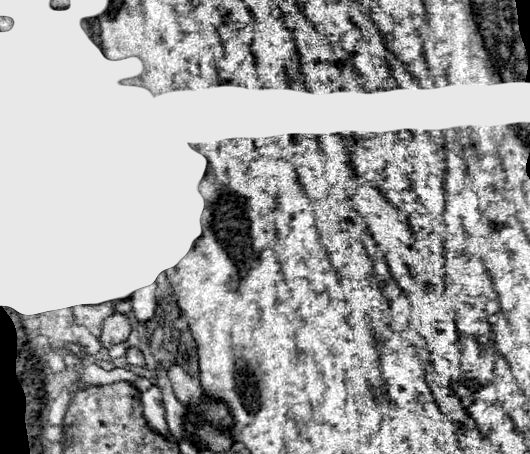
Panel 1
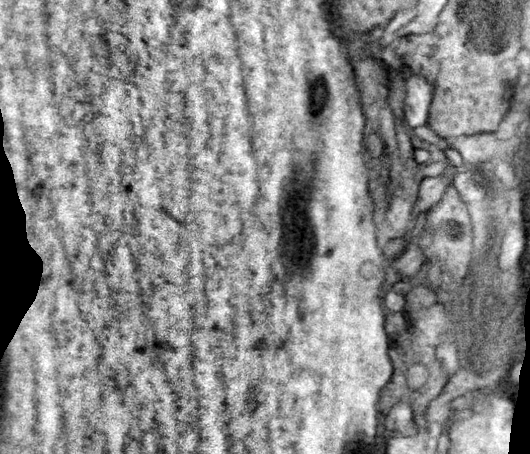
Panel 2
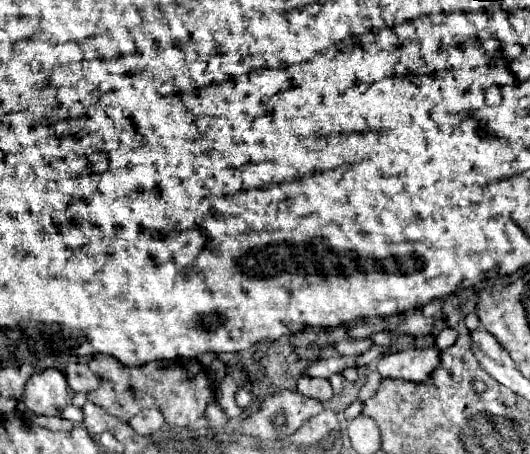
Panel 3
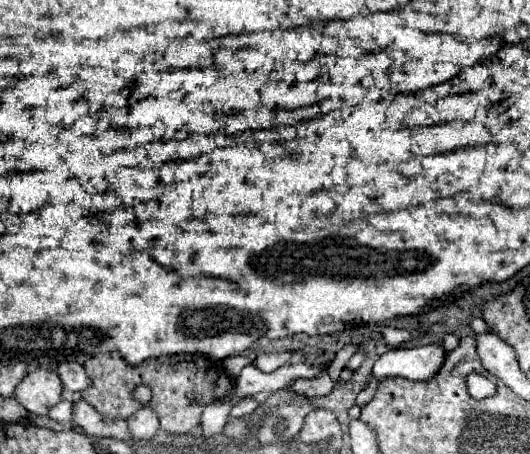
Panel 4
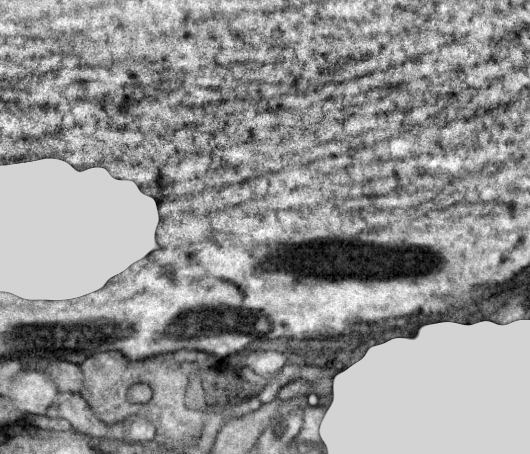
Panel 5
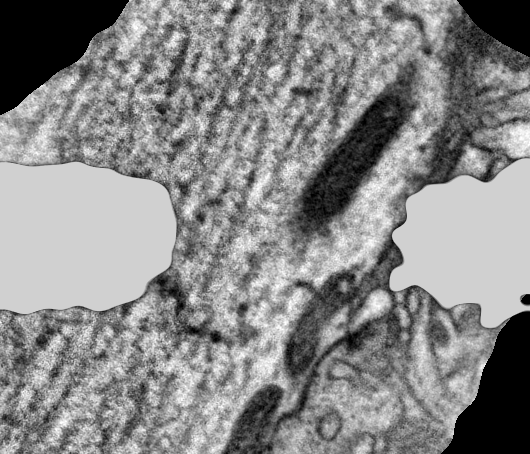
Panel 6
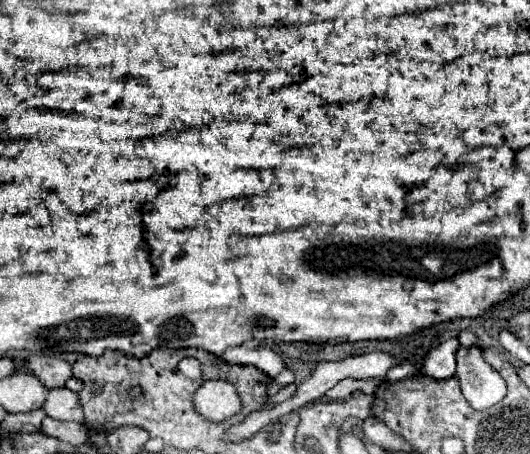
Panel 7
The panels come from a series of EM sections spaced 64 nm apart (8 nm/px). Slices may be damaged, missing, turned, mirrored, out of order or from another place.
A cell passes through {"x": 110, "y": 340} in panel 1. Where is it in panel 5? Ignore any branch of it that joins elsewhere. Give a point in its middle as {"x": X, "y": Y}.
{"x": 297, "y": 388}

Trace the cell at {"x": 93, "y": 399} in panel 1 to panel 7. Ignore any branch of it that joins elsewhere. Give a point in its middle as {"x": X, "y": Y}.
{"x": 508, "y": 443}

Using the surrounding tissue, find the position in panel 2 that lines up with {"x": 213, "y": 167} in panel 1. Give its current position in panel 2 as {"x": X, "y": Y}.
{"x": 297, "y": 318}

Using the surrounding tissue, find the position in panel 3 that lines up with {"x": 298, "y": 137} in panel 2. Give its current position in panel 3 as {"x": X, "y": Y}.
{"x": 358, "y": 251}

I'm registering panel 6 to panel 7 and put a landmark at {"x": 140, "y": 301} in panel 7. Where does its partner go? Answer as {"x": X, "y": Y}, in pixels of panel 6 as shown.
{"x": 254, "y": 372}

